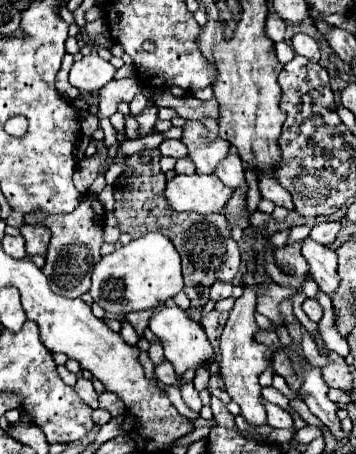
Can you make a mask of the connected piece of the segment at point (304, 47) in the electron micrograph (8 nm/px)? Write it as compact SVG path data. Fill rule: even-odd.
M293 36L291 46L293 46L295 54L299 54L299 56L305 56L305 58L315 60L315 62L319 60L319 46L317 46L317 42L313 38L309 38L309 36Z

